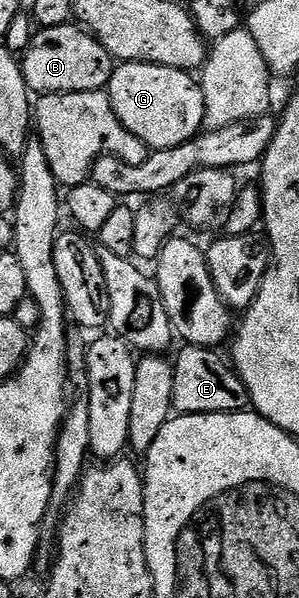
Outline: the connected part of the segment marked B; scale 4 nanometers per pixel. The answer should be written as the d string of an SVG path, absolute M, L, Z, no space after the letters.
M75 22L45 27L32 36L32 44L22 53L22 66L29 92L41 95L103 91L112 80L114 60L92 32Z

